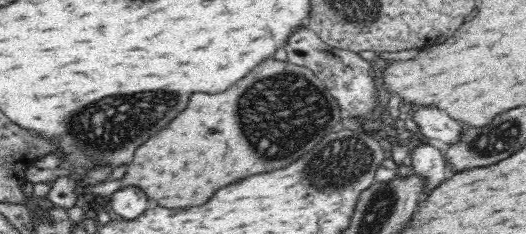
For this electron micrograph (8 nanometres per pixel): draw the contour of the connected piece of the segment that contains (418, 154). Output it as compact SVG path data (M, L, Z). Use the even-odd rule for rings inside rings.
M411 141L411 144L407 165L412 168L414 174L428 179L428 183L424 185L424 195L428 195L432 187L438 187L444 181L446 159L435 146L416 141Z

